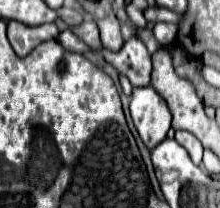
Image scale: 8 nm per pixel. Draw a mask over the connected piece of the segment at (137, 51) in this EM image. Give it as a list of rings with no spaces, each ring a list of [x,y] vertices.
[[[131,37],[119,51],[101,51],[105,61],[109,61],[119,73],[123,73],[133,87],[143,87],[151,83],[151,55],[141,39]]]

